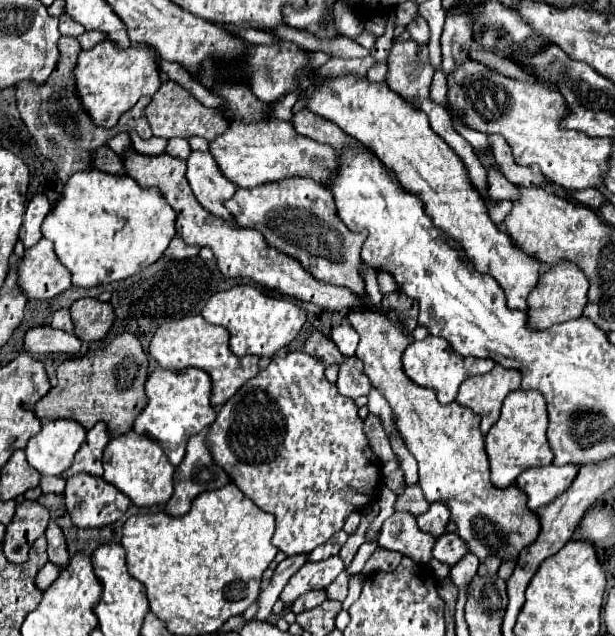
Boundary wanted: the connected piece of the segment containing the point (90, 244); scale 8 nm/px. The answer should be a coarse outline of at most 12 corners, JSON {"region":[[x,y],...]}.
{"region":[[70,176],[42,222],[72,284],[138,274],[174,238],[160,188]]}

